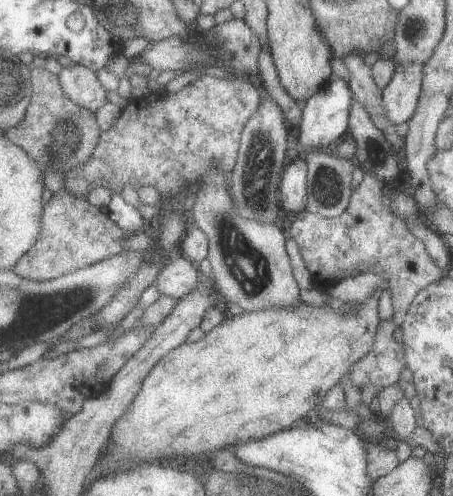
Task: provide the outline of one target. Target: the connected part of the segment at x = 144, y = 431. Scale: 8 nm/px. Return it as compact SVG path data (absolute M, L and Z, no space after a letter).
M375 289L371 295L367 295L360 303L349 302L350 312L341 314L339 311L333 311L328 305L324 304L321 307L312 306L303 302L299 305L287 306L286 308L269 308L259 311L243 312L238 316L228 316L228 318L205 334L196 342L185 342L177 349L170 351L158 364L151 370L151 373L146 377L143 387L139 395L134 399L132 406L127 410L127 413L115 424L112 431L110 443L103 451L100 461L98 462L96 473L93 475L102 476L107 472L120 472L129 468L138 468L145 465L145 461L151 459L174 459L177 455L183 455L188 458L193 458L192 455L208 454L215 450L246 442L254 439L261 439L267 436L274 435L281 429L289 429L299 419L306 419L308 414L317 407L322 397L326 395L329 389L333 388L338 383L339 378L350 370L350 367L367 355L371 344L374 343L374 335L379 323L377 317L377 299L381 289Z

